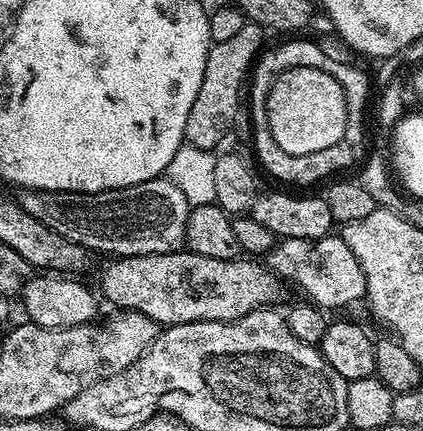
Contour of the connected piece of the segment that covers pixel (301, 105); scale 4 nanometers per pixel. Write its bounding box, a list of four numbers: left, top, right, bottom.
[267,68,346,154]

